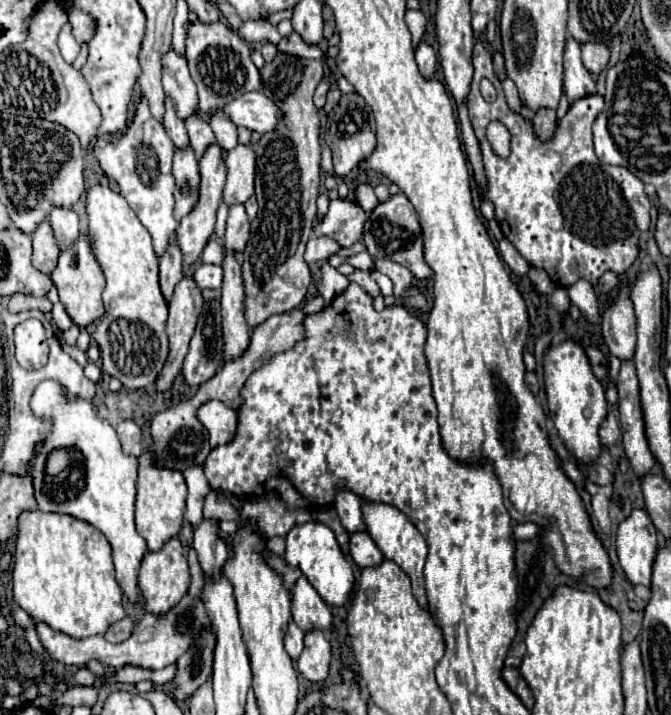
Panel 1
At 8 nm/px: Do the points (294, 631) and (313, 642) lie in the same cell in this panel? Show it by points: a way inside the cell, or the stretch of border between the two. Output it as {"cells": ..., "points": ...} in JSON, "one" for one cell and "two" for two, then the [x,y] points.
{"cells":"two","points":[[295,662],[300,658],[300,655],[304,650],[305,634]]}

